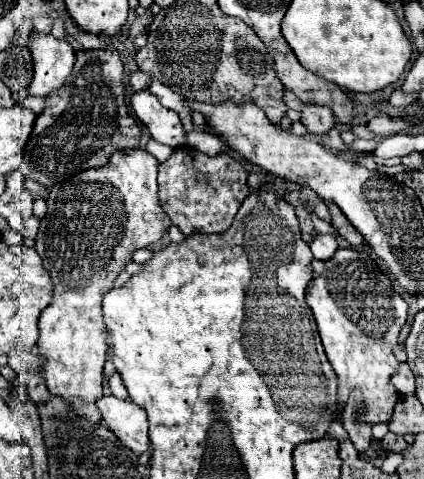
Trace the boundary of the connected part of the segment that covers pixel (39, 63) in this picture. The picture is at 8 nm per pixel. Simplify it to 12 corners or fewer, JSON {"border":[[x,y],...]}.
{"border":[[30,37],[30,95],[60,91],[76,63],[68,41]]}

